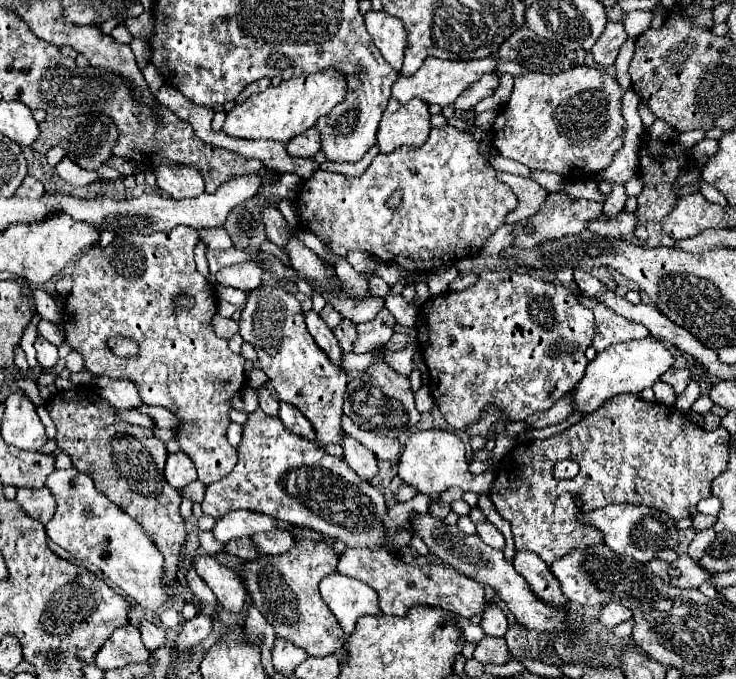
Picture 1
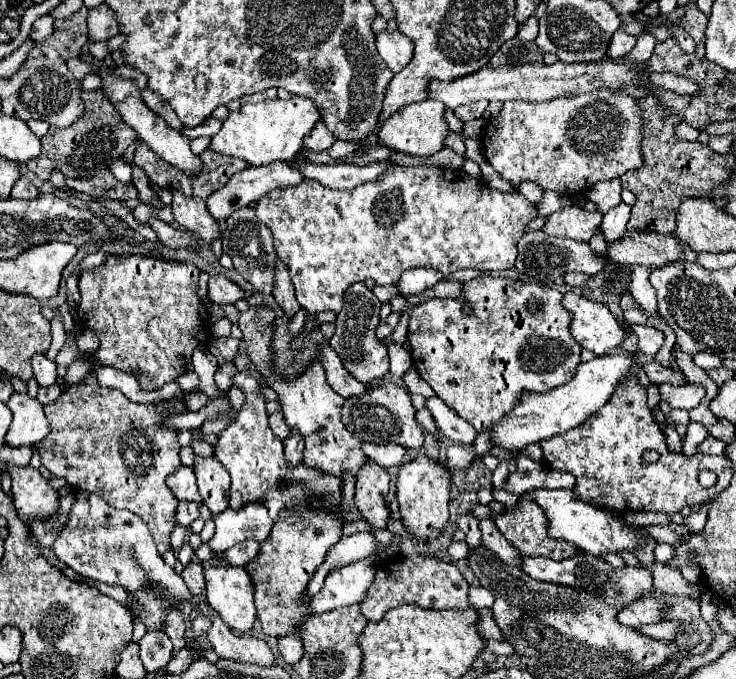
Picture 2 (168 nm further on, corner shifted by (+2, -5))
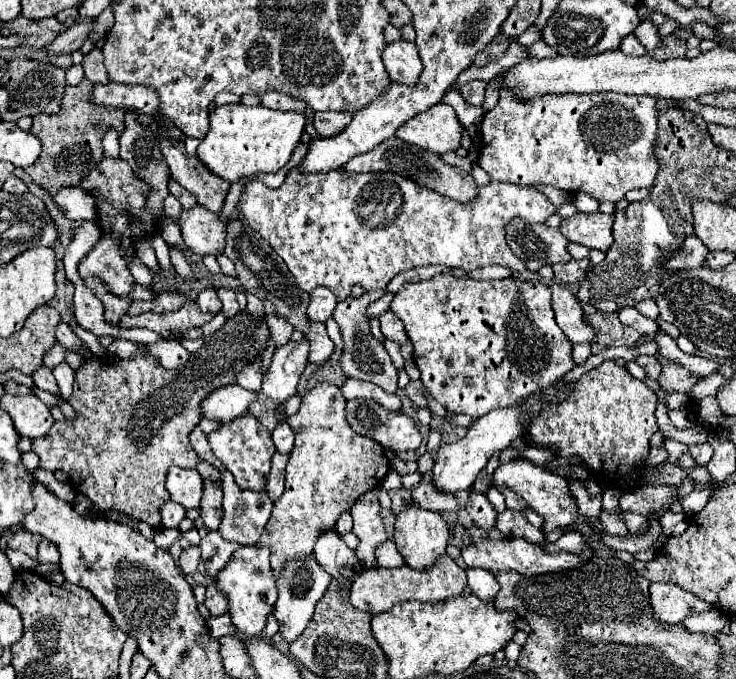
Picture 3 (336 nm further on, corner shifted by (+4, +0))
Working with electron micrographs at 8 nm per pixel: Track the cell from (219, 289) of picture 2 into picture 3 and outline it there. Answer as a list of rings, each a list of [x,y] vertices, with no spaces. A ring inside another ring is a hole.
[[[210,286],[210,288],[202,290],[202,292],[198,294],[196,302],[198,302],[200,310],[204,310],[204,312],[214,312],[214,314],[216,314],[216,312],[220,312],[220,310],[222,310],[222,302],[220,302],[218,292],[216,292],[216,288],[214,288],[214,286]]]

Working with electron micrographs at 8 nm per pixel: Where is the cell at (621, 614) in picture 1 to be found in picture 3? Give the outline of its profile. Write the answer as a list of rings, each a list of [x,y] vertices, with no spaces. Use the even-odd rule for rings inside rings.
[[[666,582],[650,584],[650,596],[652,596],[654,620],[666,624],[678,624],[686,616],[714,608],[712,604],[700,600],[698,596],[682,590],[678,584],[666,584]]]

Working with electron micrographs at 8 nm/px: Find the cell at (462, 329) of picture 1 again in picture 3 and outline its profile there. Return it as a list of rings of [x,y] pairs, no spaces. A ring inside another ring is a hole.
[[[436,274],[430,280],[404,286],[400,290],[400,294],[394,296],[390,310],[402,320],[406,334],[414,344],[414,362],[422,372],[422,378],[420,378],[422,384],[450,412],[460,412],[460,414],[468,414],[472,418],[480,418],[482,414],[494,410],[496,406],[512,406],[514,402],[518,402],[518,398],[522,398],[522,394],[530,394],[534,390],[540,390],[542,386],[552,386],[554,382],[558,382],[564,374],[568,374],[574,368],[572,342],[566,338],[566,334],[560,330],[560,326],[554,320],[552,290],[538,280],[520,280],[514,276],[502,278],[502,280],[472,280],[472,278],[456,278],[452,274]]]

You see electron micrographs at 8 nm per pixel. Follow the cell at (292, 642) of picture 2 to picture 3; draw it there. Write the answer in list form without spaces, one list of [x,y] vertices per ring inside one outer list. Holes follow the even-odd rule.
[[[310,556],[306,560],[290,562],[290,566],[286,566],[286,570],[282,570],[282,576],[276,578],[276,586],[278,586],[278,600],[276,600],[276,612],[274,614],[280,622],[280,634],[286,642],[294,642],[304,632],[306,624],[310,622],[316,602],[324,596],[326,588],[330,586],[330,578],[318,566],[316,558]]]

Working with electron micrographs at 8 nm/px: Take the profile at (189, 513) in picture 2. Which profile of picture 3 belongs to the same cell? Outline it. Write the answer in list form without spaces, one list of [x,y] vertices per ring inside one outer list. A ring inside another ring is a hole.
[[[164,502],[164,508],[162,508],[162,524],[168,526],[168,528],[178,528],[178,524],[186,518],[186,510],[182,508],[182,504],[178,502]]]

